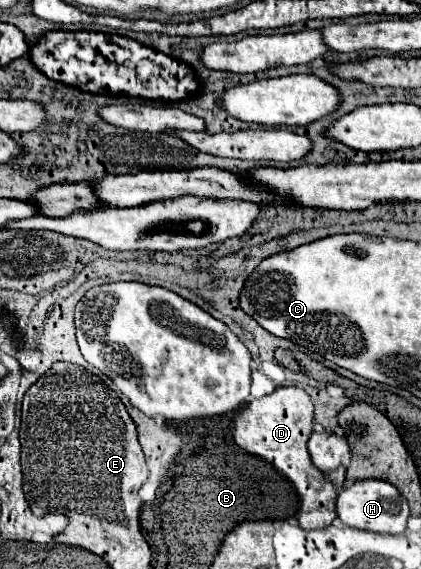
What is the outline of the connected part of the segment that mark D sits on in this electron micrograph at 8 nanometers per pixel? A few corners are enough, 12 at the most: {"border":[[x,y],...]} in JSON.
{"border":[[275,388],[235,418],[239,448],[301,498],[299,526],[333,522],[337,488],[313,466],[313,404]]}

